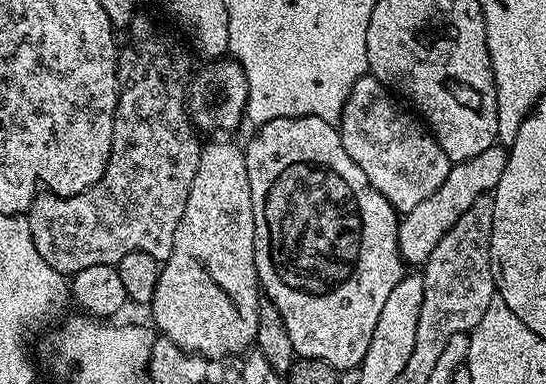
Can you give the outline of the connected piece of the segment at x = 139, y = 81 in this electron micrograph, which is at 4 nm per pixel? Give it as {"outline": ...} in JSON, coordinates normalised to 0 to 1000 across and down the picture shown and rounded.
{"outline":[[[258,47],[244,52],[240,83],[266,96],[231,125],[227,117],[214,148],[218,237],[211,328],[189,464],[143,510],[71,505],[49,555],[57,620],[64,620],[71,672],[79,672],[93,703],[114,714],[159,703],[159,693],[212,693],[242,656],[277,661],[277,672],[300,682],[313,661],[313,641],[321,641],[321,599],[328,589],[328,568],[335,568],[335,536],[342,536],[342,505],[350,495],[357,443],[364,443],[372,375],[353,365],[357,336],[342,289],[342,211],[350,198],[346,156],[313,107],[273,94],[280,73]]]}

